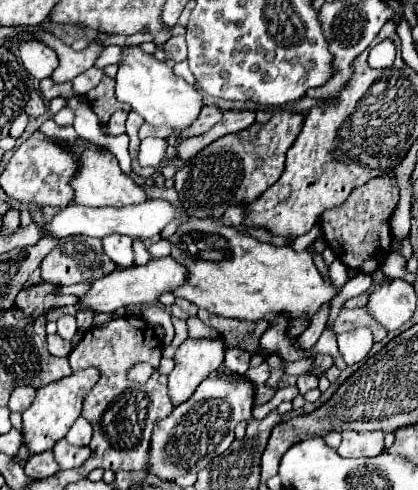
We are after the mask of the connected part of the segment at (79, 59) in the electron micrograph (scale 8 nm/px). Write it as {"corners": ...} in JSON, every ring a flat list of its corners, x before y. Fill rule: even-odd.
{"corners":[[16,28,16,30,20,30,20,32,22,32,22,30,32,30,32,32,36,32,36,34,42,38,44,44,48,44,50,48,56,50,56,54,58,54,58,58,60,58,60,66,58,66,58,70,52,74,52,80,54,80,54,82,68,82,68,80,76,78,78,74,86,72,86,70,94,64,94,60,98,58,98,54,102,52,102,46,100,46,98,40,92,42,86,50,76,52,76,50,72,50,70,46,62,44,62,40,58,40,56,36,52,36,52,34,44,32,44,30,40,30,40,28]]}

